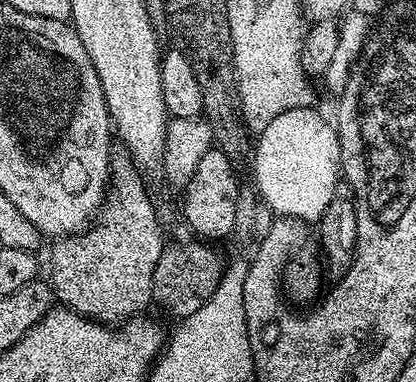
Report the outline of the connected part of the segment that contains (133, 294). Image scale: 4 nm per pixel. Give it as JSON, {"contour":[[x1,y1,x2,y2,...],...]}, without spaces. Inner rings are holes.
{"contour":[[124,159,112,166,111,176,109,178,109,187,105,194,105,202,102,203,100,210,95,220,90,224,89,228,84,233,79,233,71,237,63,237,52,242,53,250,49,253,49,277,51,282,51,288,55,294,56,300,60,302,62,306,71,311,75,311,79,315,89,317,93,321,99,321,102,323,124,323,131,317,144,314,148,305,154,304,153,300,153,288,151,287,151,278,155,275,155,267,159,264,159,255,163,255,167,244,167,238,165,233,161,230,161,221,157,218,157,209,153,206,153,201,149,198,149,189,145,186,145,181,142,174,139,172,136,164,132,160]]}

